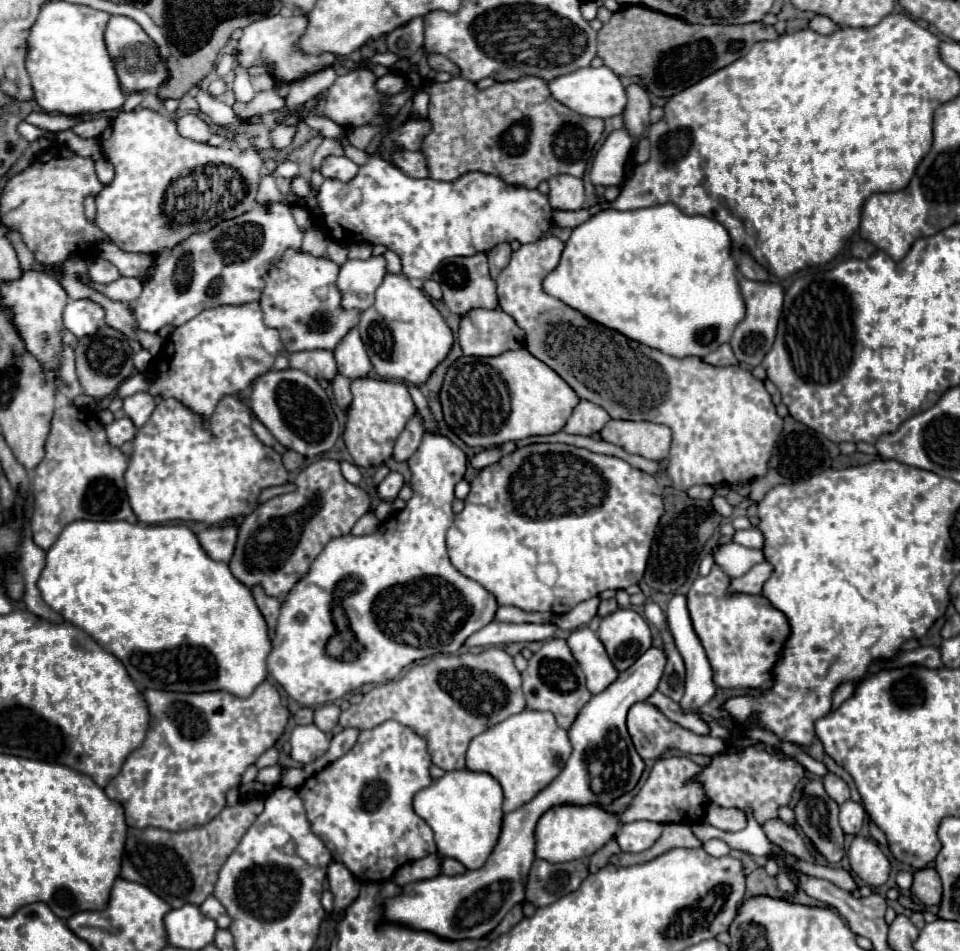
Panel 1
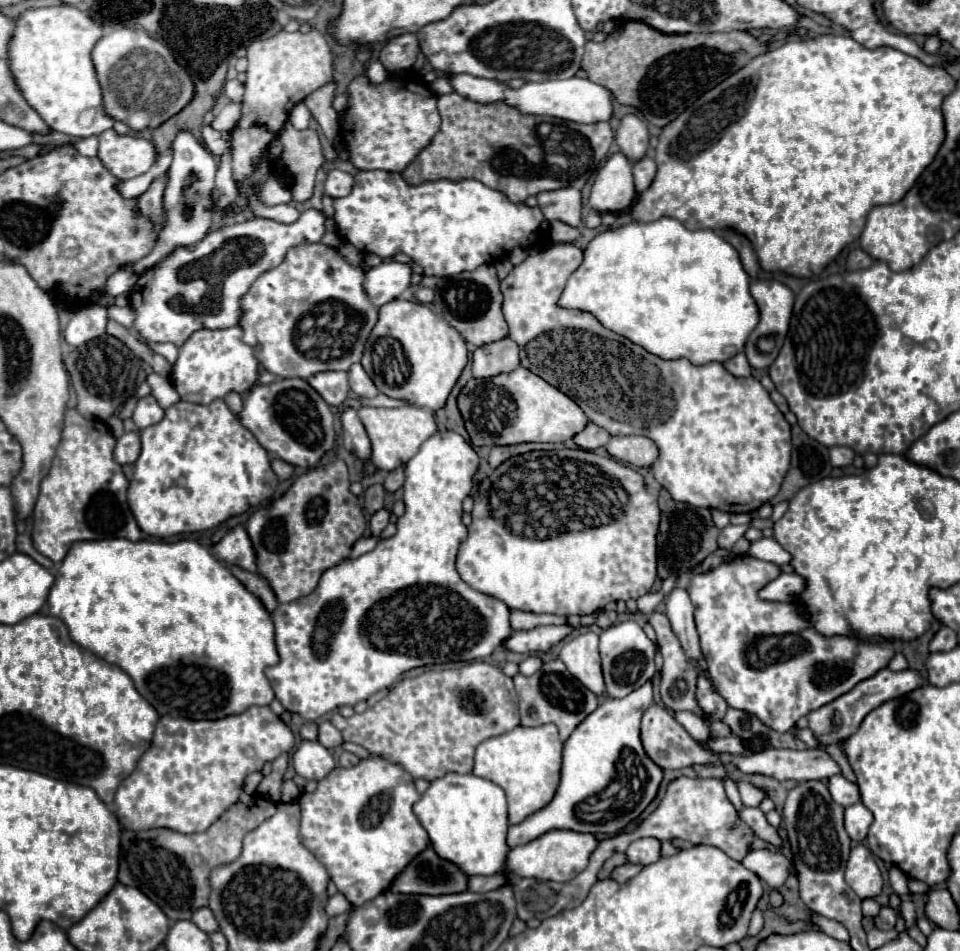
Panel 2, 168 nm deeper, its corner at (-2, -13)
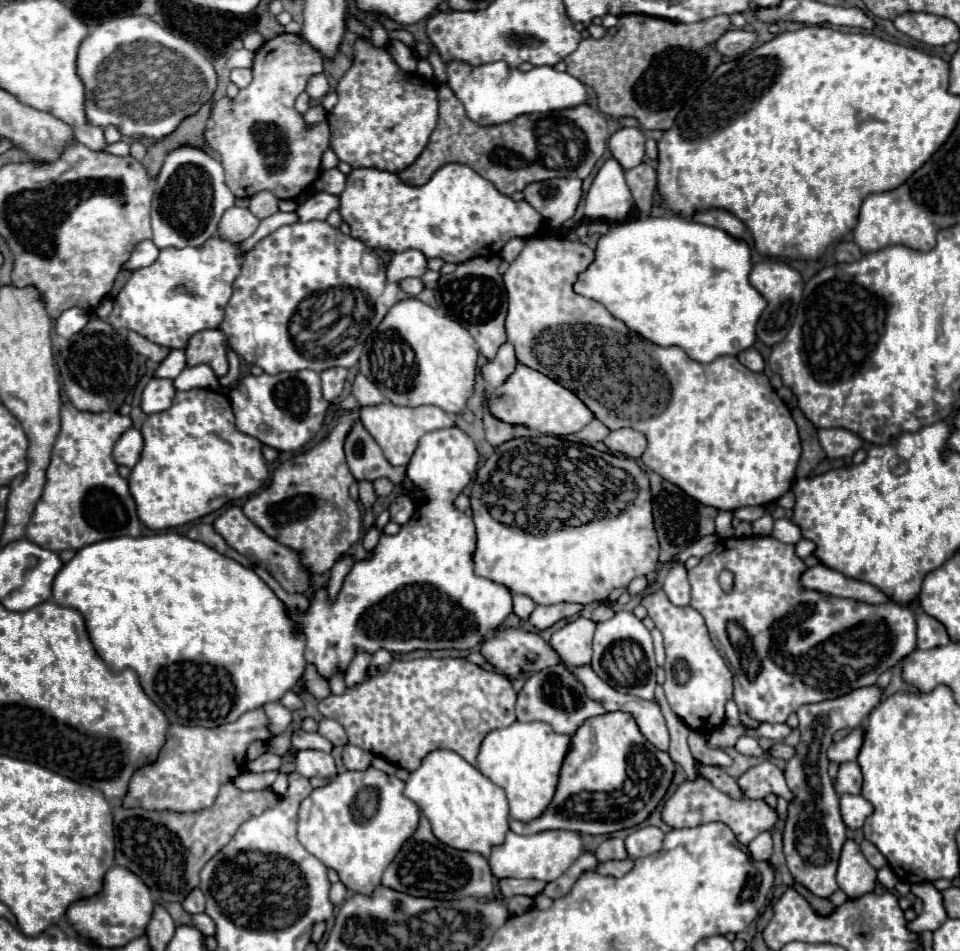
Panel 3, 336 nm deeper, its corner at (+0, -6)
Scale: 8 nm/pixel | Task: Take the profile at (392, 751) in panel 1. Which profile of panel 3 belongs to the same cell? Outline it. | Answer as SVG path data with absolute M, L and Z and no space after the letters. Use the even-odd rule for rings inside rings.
M367 767L365 771L345 771L337 773L331 783L313 789L309 797L301 801L299 821L297 821L297 839L299 843L313 853L323 865L337 871L341 883L361 895L371 895L375 887L381 885L381 875L385 867L395 859L401 845L413 835L419 823L417 805L403 795L405 783L395 775L387 775L375 767Z

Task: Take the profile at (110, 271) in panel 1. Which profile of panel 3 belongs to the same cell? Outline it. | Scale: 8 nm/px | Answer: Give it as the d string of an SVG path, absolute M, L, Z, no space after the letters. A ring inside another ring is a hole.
M141 241L135 247L135 251L131 253L129 261L123 265L123 269L137 271L141 267L147 267L147 265L151 265L157 259L157 255L159 255L159 249L153 245L153 241Z

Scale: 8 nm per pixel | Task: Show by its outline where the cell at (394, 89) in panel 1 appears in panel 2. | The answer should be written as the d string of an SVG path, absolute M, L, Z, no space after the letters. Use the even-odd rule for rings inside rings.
M363 74L353 78L345 92L349 104L343 114L339 136L349 154L349 162L359 170L379 168L403 172L441 126L437 96L431 94L425 82L403 82L401 76L389 76L389 82L371 84Z

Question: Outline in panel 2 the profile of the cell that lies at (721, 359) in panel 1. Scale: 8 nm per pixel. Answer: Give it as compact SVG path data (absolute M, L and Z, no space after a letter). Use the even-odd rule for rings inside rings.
M741 352L741 354L737 354L735 358L727 360L727 362L725 362L725 368L727 368L731 374L735 374L735 376L751 376L751 366L749 366L749 362L747 362L745 352Z

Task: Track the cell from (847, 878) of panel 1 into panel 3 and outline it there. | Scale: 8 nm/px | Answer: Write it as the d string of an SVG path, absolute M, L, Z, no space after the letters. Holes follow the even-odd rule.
M759 833L751 843L749 843L749 853L755 861L769 861L773 855L773 841L771 841L771 833Z

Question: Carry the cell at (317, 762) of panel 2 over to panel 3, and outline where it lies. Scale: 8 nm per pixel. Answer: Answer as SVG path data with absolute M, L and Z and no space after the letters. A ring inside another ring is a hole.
M317 749L297 751L295 765L297 765L297 773L301 773L307 779L309 777L333 777L337 773L331 753L317 751Z

